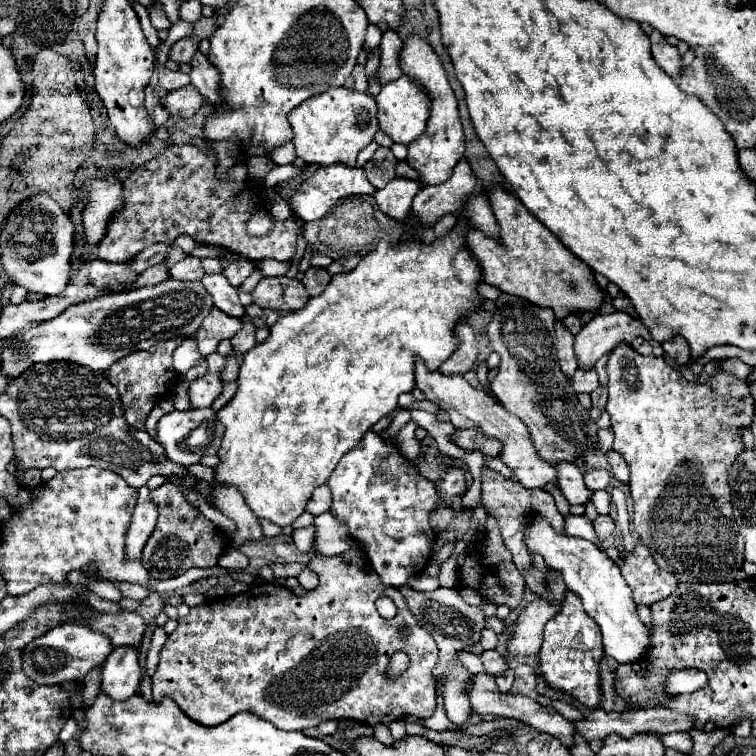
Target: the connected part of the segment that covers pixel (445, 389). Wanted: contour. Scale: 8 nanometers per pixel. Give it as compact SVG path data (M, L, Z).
M417 358L415 360L415 386L425 394L427 400L431 400L439 408L447 410L447 414L451 416L451 424L455 428L479 428L479 432L483 432L485 436L503 440L503 452L499 454L499 458L513 470L515 478L525 488L543 488L547 482L557 482L555 468L535 452L529 432L523 426L523 422L515 416L511 416L509 412L505 412L503 406L495 398L487 396L483 390L469 386L461 374L445 376L445 374L439 374L437 370L431 372L425 366L425 362Z

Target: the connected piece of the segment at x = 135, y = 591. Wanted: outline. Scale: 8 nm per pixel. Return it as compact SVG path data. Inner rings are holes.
M113 582L117 586L117 590L121 592L123 598L133 598L133 600L143 600L149 590L143 588L143 586L137 586L137 584L127 584L127 582Z

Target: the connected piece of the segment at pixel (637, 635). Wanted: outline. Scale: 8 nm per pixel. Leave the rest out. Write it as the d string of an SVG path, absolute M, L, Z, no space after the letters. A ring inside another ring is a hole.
M529 512L523 518L523 528L527 550L531 550L533 556L541 556L549 568L561 570L567 588L583 600L585 612L599 624L603 632L605 656L615 658L619 664L637 662L651 646L649 630L637 618L631 588L623 580L619 566L597 544L591 544L583 538L567 536L565 532L555 532L547 518L543 518L539 512Z

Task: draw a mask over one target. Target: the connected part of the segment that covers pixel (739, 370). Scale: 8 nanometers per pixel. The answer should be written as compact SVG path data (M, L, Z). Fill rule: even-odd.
M727 358L727 360L719 360L719 368L723 372L731 372L733 376L745 380L749 374L749 366L745 362L741 362L739 358Z

